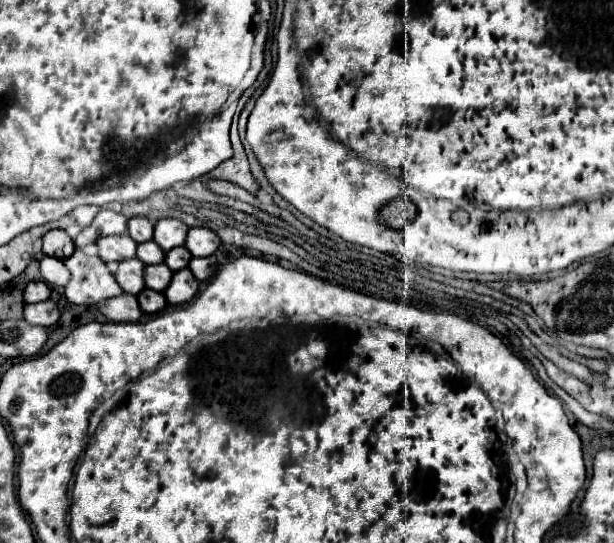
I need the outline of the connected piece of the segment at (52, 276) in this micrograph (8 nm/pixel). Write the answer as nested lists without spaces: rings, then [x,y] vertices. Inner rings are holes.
[[[43,257],[43,261],[41,261],[41,275],[43,275],[45,283],[49,283],[49,285],[65,287],[67,281],[69,281],[67,267],[63,265],[61,259],[55,259],[55,257]]]

